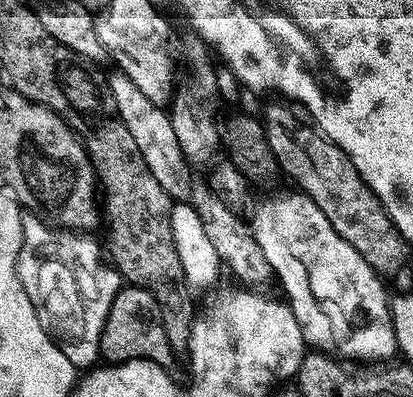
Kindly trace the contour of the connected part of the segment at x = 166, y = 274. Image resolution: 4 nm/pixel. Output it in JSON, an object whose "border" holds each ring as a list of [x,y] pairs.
{"border":[[[90,113],[86,117],[75,118],[70,126],[73,131],[80,127],[84,127],[84,131],[88,131],[88,139],[83,144],[89,159],[92,160],[92,169],[102,190],[102,215],[104,211],[104,223],[108,226],[106,255],[111,266],[120,272],[121,280],[125,284],[143,285],[156,298],[162,313],[162,321],[166,325],[166,337],[170,337],[173,352],[187,352],[190,329],[192,322],[196,320],[198,307],[197,304],[192,304],[193,292],[190,290],[188,282],[184,280],[182,265],[171,254],[164,255],[165,244],[172,238],[170,229],[170,217],[174,206],[172,196],[166,193],[166,189],[162,189],[162,185],[158,185],[154,173],[150,173],[150,169],[146,169],[146,161],[142,157],[142,153],[138,153],[138,144],[134,142],[134,137],[130,137],[130,129],[126,129],[124,123],[110,123],[108,131],[104,131],[104,127],[99,127],[98,117]]]}

